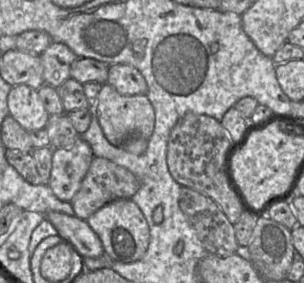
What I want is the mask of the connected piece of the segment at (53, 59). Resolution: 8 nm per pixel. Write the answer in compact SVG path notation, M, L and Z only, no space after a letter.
M52 43L39 55L39 59L43 67L44 83L57 88L70 78L71 65L78 57L65 44Z

